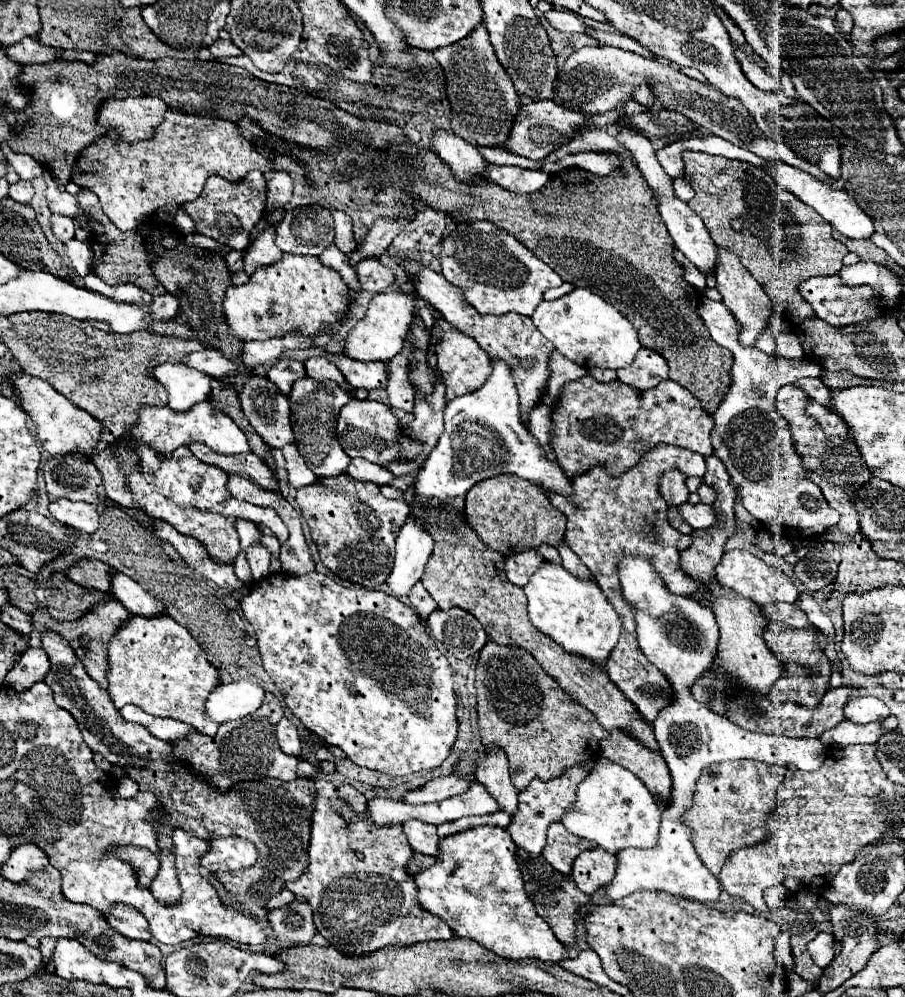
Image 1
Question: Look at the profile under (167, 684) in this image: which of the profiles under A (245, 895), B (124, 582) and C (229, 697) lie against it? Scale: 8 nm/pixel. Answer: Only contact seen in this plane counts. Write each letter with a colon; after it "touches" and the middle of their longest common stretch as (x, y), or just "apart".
A: touches (111, 701)
B: touches (147, 615)
C: touches (203, 707)

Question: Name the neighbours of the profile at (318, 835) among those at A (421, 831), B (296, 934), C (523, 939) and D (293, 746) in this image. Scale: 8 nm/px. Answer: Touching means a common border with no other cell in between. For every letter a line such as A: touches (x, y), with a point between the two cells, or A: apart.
A: touches (406, 838)
B: touches (311, 911)
C: touches (428, 910)
D: apart

